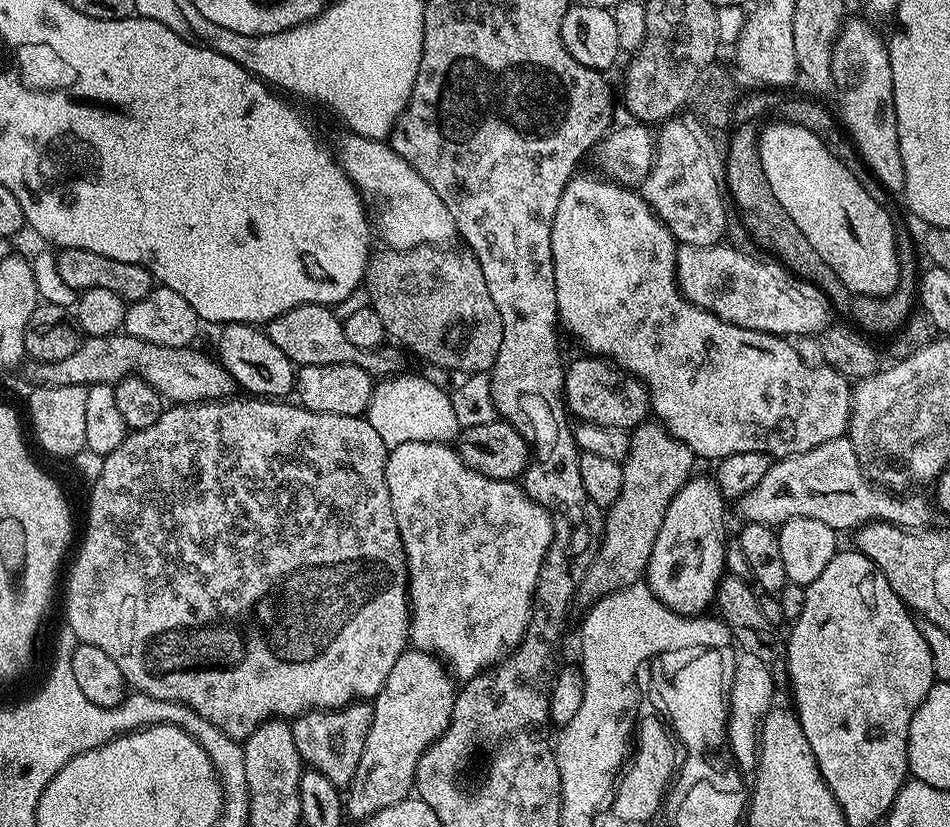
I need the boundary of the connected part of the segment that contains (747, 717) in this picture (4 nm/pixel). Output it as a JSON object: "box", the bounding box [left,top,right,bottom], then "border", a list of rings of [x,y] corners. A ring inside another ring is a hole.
{"box":[726,652,774,772],"border":[[[743,652],[738,656],[734,672],[728,682],[728,722],[726,742],[729,753],[738,769],[742,772],[753,766],[759,759],[759,729],[764,716],[771,711],[774,701],[774,680],[771,665],[754,654]]]}

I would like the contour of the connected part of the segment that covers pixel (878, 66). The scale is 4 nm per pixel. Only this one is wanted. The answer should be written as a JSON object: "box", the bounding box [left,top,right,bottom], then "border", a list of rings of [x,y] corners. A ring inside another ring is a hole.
{"box":[831,19,906,194],"border":[[[845,19],[836,37],[836,44],[832,48],[831,87],[836,88],[836,100],[840,103],[839,119],[854,148],[856,144],[860,151],[867,171],[878,178],[881,188],[892,194],[900,194],[904,191],[906,170],[902,166],[902,150],[898,146],[888,46],[885,37],[880,37],[867,19],[859,19]]]}

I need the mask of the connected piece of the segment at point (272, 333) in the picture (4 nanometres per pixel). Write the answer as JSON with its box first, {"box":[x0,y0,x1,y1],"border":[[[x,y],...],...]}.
{"box":[266,304,405,378],"border":[[[299,304],[286,314],[278,314],[278,318],[268,321],[266,331],[270,342],[290,358],[293,365],[330,366],[331,364],[353,364],[369,372],[374,378],[387,378],[401,375],[405,371],[405,353],[399,347],[381,346],[363,349],[353,346],[346,339],[344,321],[327,304]]]}

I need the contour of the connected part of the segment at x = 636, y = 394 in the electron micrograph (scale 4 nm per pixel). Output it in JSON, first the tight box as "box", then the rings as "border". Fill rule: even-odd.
{"box":[564,354,649,430],"border":[[[591,354],[581,357],[564,369],[564,403],[577,421],[631,430],[649,419],[648,388],[637,376],[603,358]]]}

